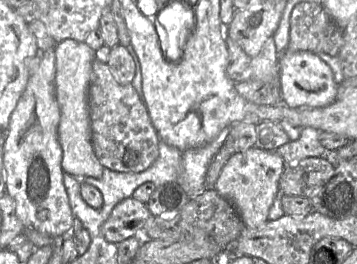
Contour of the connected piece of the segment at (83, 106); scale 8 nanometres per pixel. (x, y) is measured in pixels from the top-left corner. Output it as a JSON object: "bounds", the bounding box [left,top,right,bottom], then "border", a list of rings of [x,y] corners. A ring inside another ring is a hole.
{"bounds":[55,39,104,178],"border":[[[66,39],[57,43],[55,51],[55,94],[60,107],[58,137],[62,148],[61,167],[64,173],[75,178],[102,176],[104,167],[95,155],[92,145],[92,129],[88,105],[88,89],[92,63],[96,59],[95,50],[85,42]]]}

